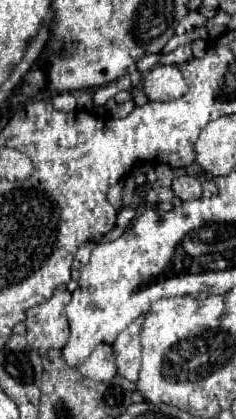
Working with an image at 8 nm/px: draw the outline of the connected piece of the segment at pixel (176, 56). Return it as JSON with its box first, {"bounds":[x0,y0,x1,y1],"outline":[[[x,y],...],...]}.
{"bounds":[163,46,191,66],"outline":[[[179,46],[177,50],[165,54],[165,56],[163,56],[163,62],[165,62],[165,64],[173,64],[173,66],[177,66],[177,64],[185,62],[187,58],[191,58],[191,50],[189,50],[189,46]]]}

